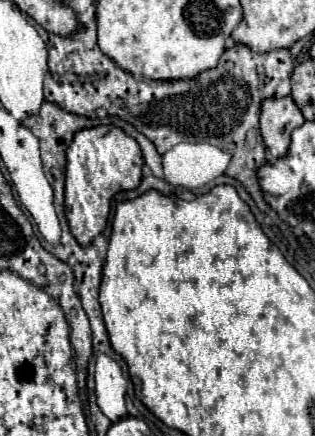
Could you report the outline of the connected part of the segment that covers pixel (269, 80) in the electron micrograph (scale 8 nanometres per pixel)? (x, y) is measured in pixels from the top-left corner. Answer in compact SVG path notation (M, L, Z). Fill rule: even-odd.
M94 21L90 23L90 27L80 29L72 37L60 37L54 33L46 33L40 25L36 25L36 29L38 29L40 37L46 41L48 53L50 53L50 61L48 61L50 71L48 71L48 77L44 79L44 97L48 101L54 101L62 109L76 113L76 115L84 115L84 117L94 117L96 115L94 111L104 107L108 115L118 115L118 117L134 123L134 127L138 131L142 131L158 147L160 153L166 153L166 149L170 149L182 141L188 141L188 143L198 143L198 141L210 143L212 141L212 145L218 145L224 151L230 149L234 159L232 159L232 165L228 165L226 175L242 181L246 185L246 189L250 191L250 195L254 197L254 201L258 203L258 207L266 215L276 217L276 213L266 205L266 201L262 197L262 189L258 185L258 177L256 177L256 169L260 169L266 163L266 145L264 145L262 135L258 135L258 117L260 117L262 101L272 99L276 95L280 81L288 79L294 69L294 57L292 57L290 49L256 53L246 45L234 45L224 51L224 55L220 57L220 63L214 69L202 71L194 79L152 85L146 79L136 79L134 75L122 71L114 61L110 61L110 57L106 57L100 51L100 47L96 43Z

